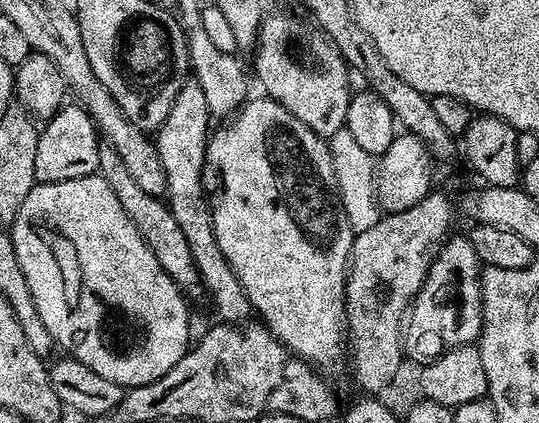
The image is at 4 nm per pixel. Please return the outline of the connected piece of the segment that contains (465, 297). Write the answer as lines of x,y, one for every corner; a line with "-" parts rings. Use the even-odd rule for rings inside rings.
452,234
432,258
427,279
415,295
405,320
403,350
416,365
430,363
454,347
474,344
483,324
483,298
479,277
481,264
466,234

